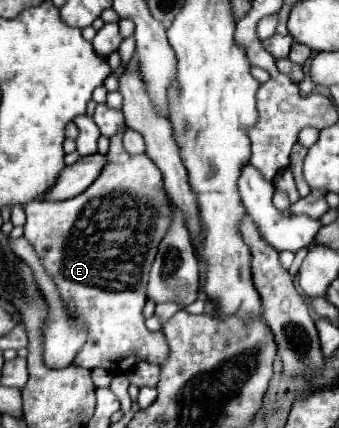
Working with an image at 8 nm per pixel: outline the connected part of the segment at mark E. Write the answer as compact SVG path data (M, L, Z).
M122 135L110 139L106 165L98 179L80 195L66 201L32 201L28 203L24 237L34 243L46 271L56 281L60 295L66 297L70 309L84 319L88 327L88 343L82 347L74 365L84 369L102 367L110 373L128 373L140 361L162 365L170 357L170 347L164 333L146 329L144 305L148 273L158 251L158 243L170 225L170 209L166 207L166 191L160 169L146 155L128 155L122 145Z

